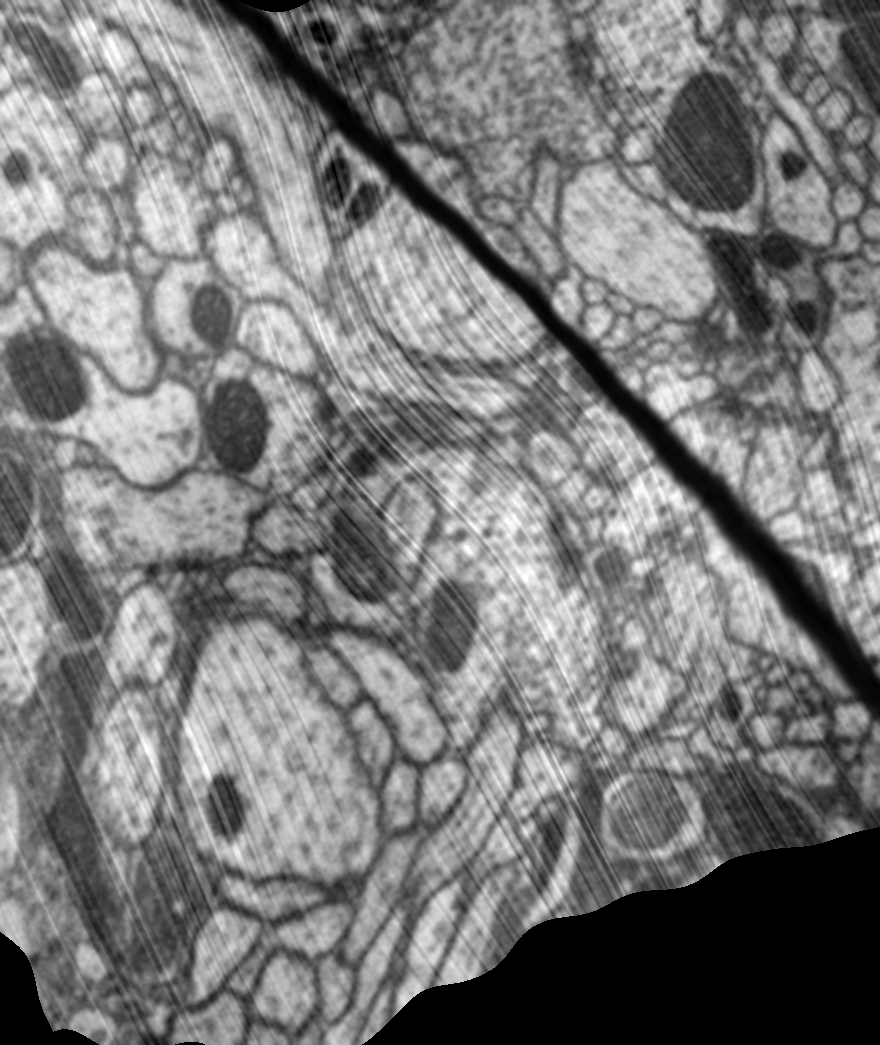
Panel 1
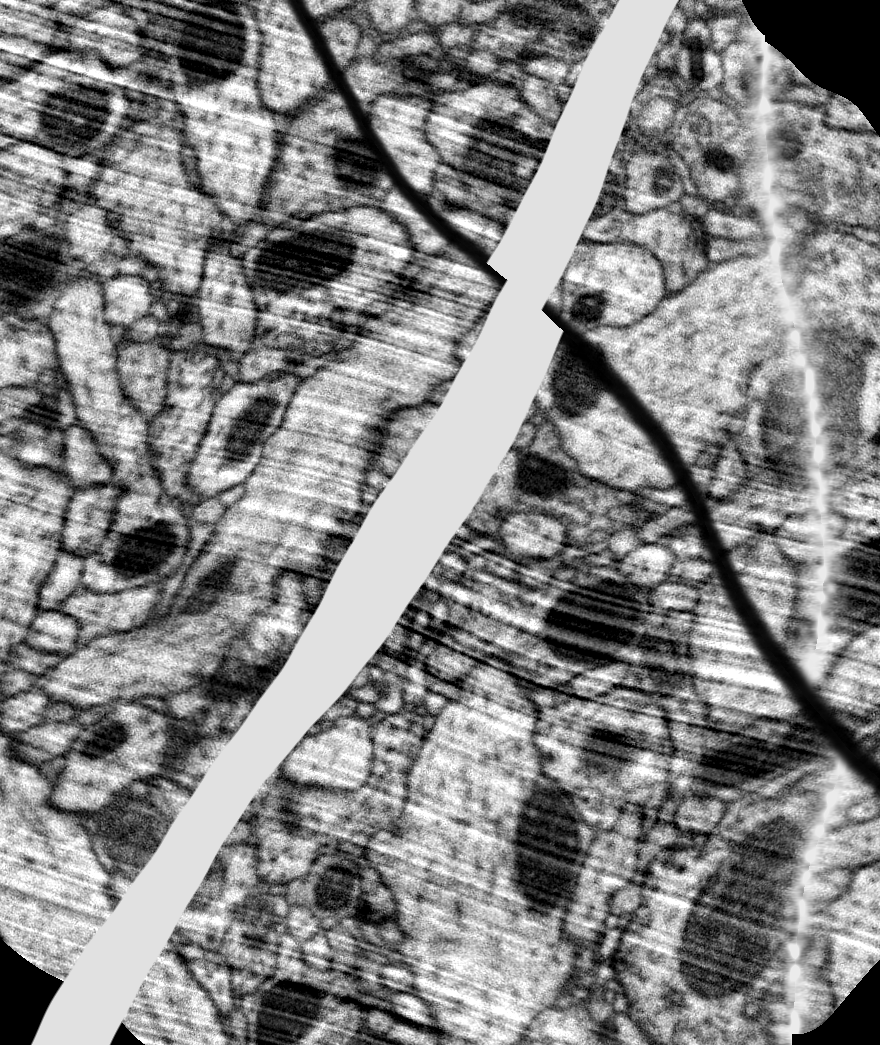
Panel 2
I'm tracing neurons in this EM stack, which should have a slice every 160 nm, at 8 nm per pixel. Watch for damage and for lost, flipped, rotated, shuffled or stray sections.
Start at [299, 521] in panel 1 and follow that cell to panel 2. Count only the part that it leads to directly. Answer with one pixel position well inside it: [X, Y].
[223, 302]

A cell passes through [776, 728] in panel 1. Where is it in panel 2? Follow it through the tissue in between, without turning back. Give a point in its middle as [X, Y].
[302, 926]

